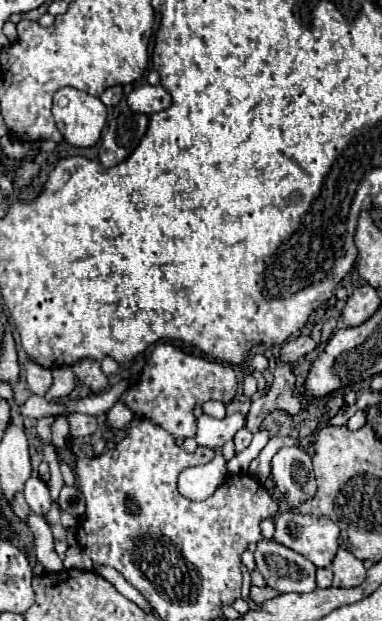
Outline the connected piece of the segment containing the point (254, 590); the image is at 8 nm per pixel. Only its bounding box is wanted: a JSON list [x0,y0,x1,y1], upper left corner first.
[249,586,279,604]

